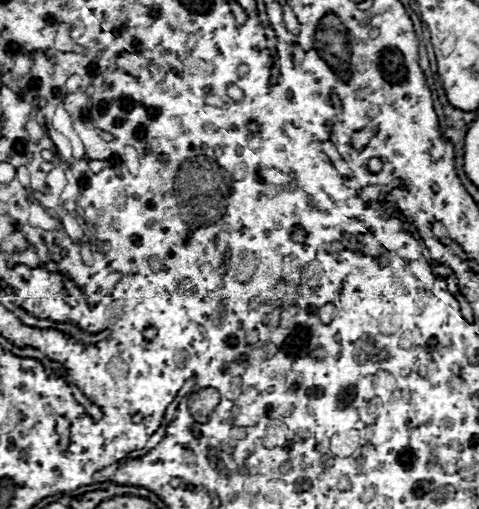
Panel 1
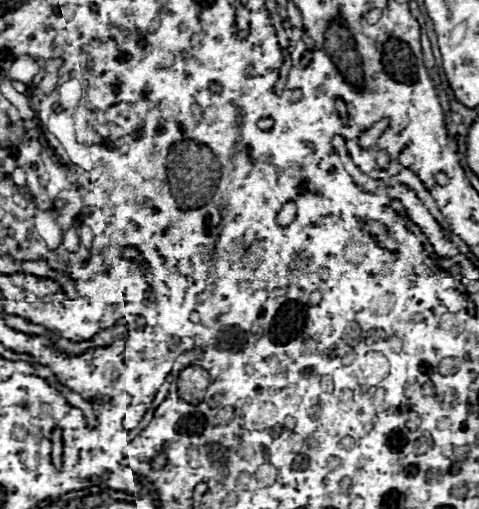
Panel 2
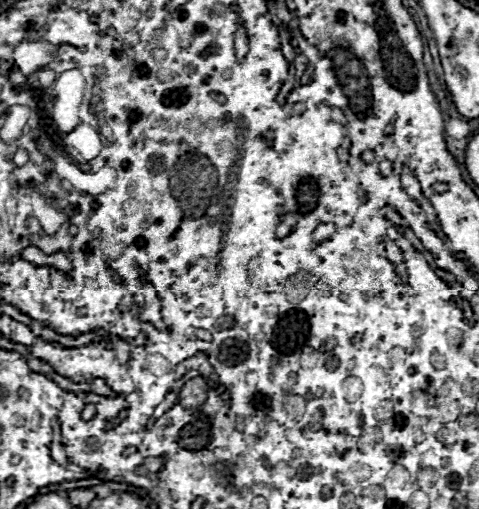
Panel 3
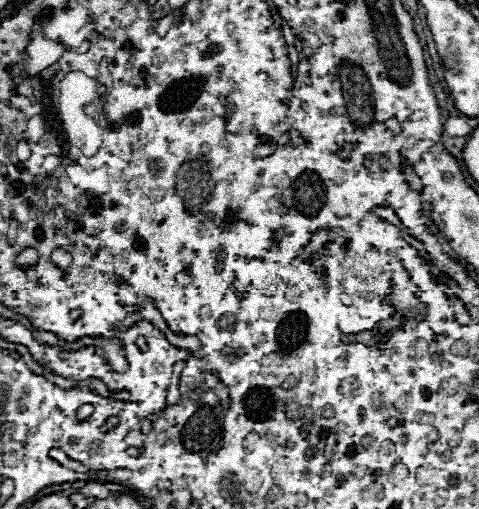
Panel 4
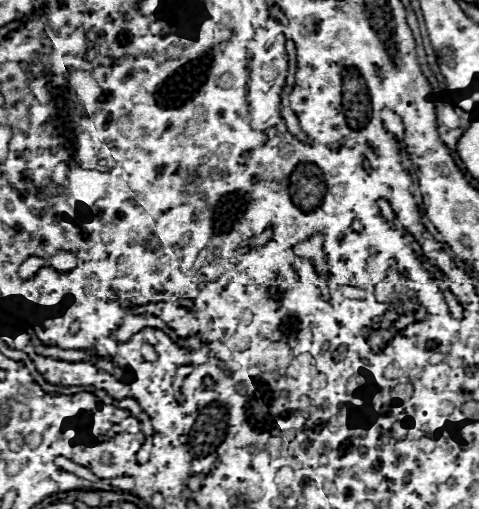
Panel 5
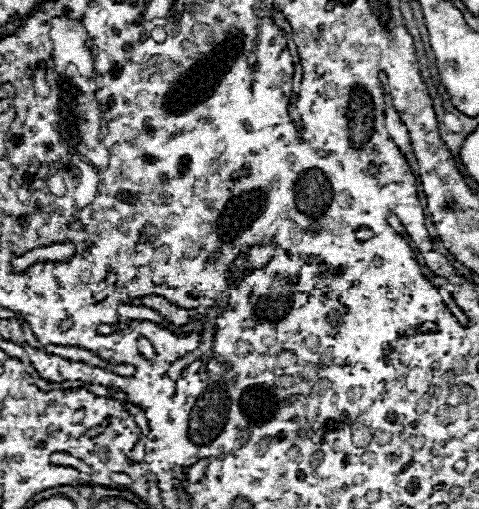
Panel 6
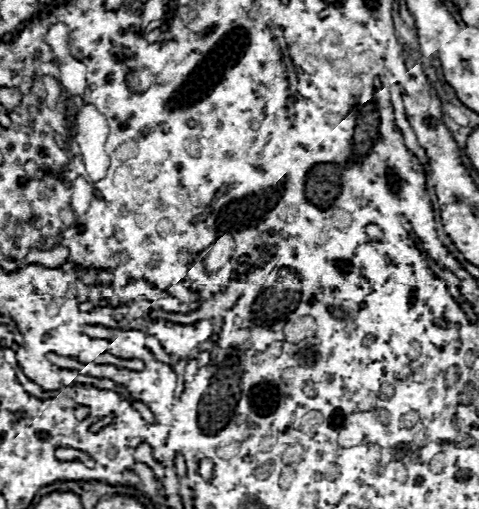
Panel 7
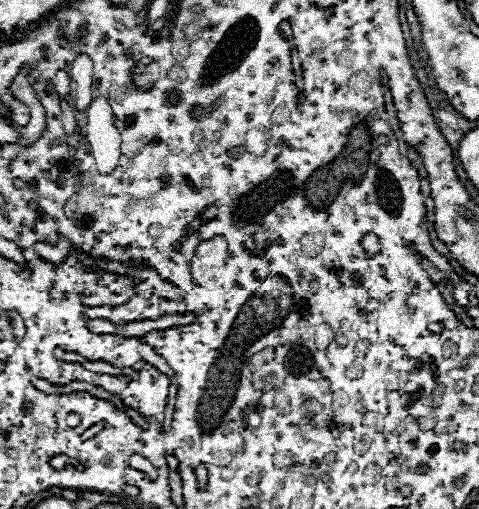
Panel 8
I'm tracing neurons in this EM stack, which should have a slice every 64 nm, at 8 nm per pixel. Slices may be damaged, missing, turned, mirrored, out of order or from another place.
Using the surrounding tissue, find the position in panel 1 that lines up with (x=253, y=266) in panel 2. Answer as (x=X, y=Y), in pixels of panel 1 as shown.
(x=263, y=285)

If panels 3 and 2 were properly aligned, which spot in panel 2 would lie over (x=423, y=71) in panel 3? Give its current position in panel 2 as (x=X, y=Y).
(x=421, y=60)

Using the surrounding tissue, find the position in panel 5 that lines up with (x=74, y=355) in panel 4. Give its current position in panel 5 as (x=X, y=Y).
(x=78, y=362)

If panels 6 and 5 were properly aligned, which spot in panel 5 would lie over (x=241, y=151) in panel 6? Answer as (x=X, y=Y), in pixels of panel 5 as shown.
(x=237, y=144)

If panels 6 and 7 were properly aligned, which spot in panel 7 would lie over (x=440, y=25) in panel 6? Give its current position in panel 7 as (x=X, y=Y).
(x=434, y=31)

